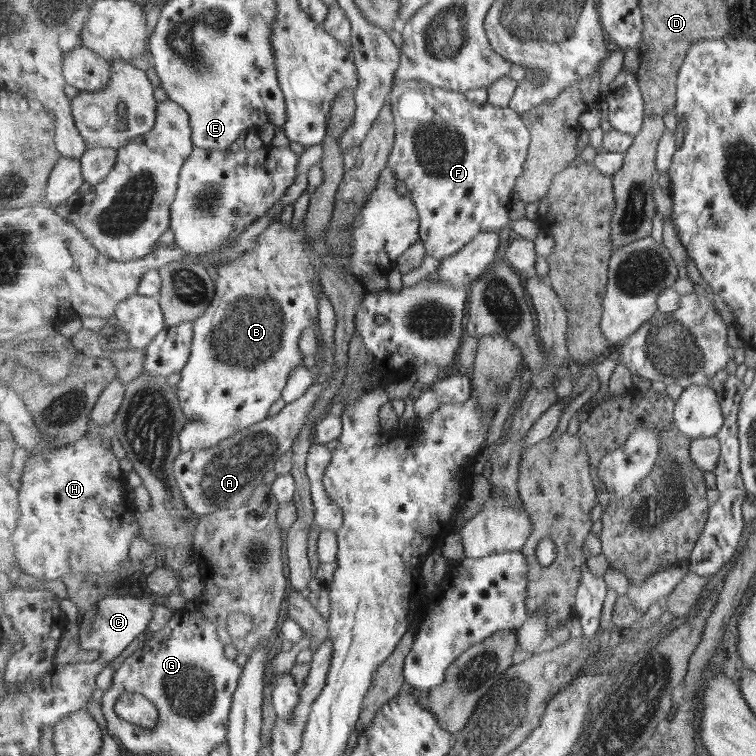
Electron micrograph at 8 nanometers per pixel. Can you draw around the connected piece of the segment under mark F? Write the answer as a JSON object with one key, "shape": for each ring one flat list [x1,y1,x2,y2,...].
{"shape":[[407,81,393,86,389,103,396,136,388,167,406,184,420,212,420,238,426,253,440,262,460,252,478,234,497,231,511,222,510,205,517,179,524,173,532,143,526,117,510,106,501,108,487,102,473,102,462,92,441,89,424,81]]}

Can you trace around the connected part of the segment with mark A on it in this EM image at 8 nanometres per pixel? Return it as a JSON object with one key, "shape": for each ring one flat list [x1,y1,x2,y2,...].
{"shape":[[323,290,317,294,319,301,319,322,323,342,325,342,325,353,323,353,324,366,321,373,317,375,315,383,310,389,295,402,287,403,275,416,267,417,263,422,245,428,228,440,220,442,219,446,213,448,213,462,205,468,205,478,203,478,203,492,207,496,207,502,211,500,217,511,239,509,246,507,250,498,256,493,256,489,263,483,263,476,275,468,275,462,290,450,295,442,299,431,303,430,309,412,313,410,315,400,319,394,325,390,325,384,329,384,331,374,333,374,333,362,335,362,335,310,328,304]]}

